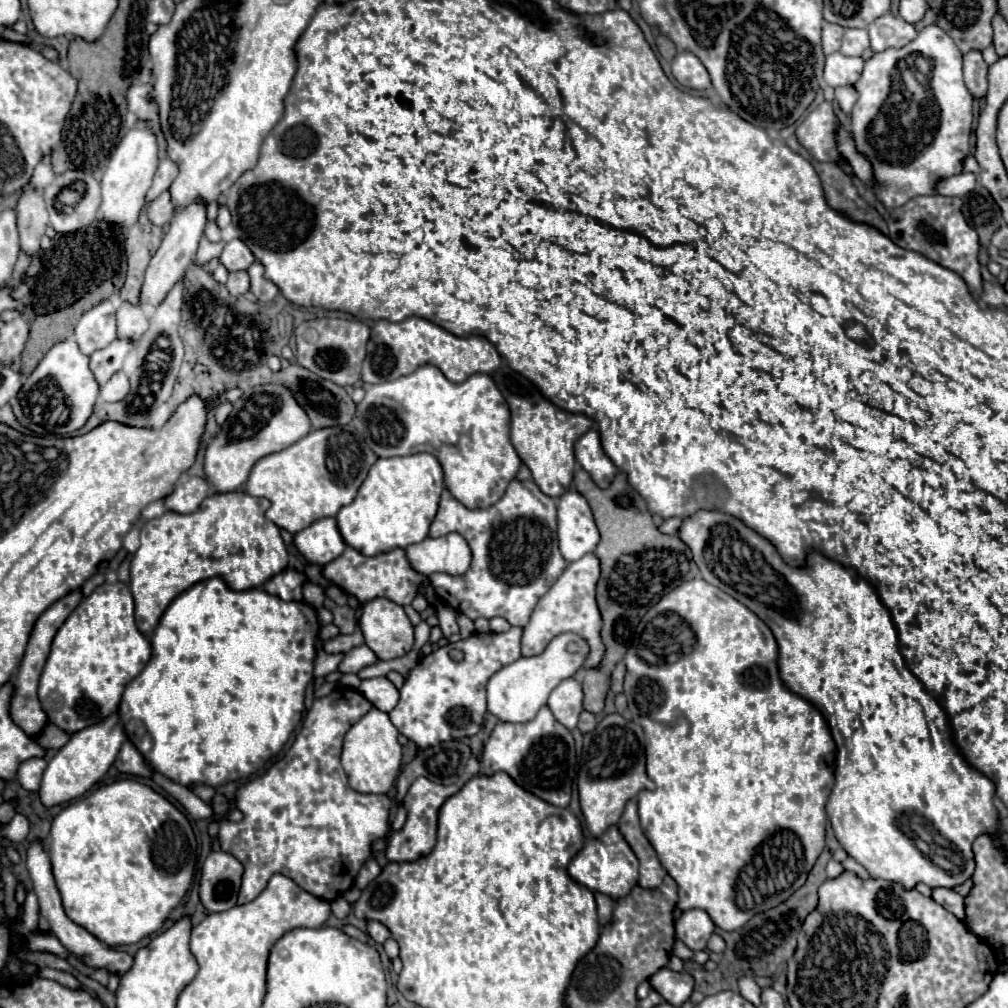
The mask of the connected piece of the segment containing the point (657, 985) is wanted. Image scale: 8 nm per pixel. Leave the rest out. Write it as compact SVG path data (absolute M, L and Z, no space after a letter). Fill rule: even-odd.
M660 968L652 978L650 986L672 1006L682 1006L694 988L694 978L686 972L672 972L670 968Z

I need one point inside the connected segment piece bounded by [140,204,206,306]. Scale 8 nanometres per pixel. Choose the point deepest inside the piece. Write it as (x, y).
(168, 265)

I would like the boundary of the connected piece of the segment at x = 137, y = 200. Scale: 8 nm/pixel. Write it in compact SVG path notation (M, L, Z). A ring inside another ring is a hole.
M136 122L130 132L122 138L116 152L112 154L104 178L102 178L102 204L98 208L98 214L102 222L108 226L118 226L122 230L130 228L134 222L138 222L138 216L142 212L144 196L152 184L152 176L156 172L158 162L158 146L154 134L148 130L144 122Z

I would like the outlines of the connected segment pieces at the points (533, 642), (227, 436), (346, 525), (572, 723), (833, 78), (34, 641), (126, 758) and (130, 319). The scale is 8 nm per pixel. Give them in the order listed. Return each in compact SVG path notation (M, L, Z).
M586 554L584 558L570 562L566 566L566 570L562 572L562 576L556 580L556 584L550 588L550 592L546 592L546 596L542 596L542 600L538 600L530 622L526 624L524 632L522 632L522 656L534 656L538 652L542 652L546 648L546 644L562 634L562 632L576 632L578 636L586 638L590 642L590 656L586 660L586 668L590 666L598 666L602 660L602 642L600 642L600 612L596 606L596 582L600 578L600 560L594 554Z
M270 382L246 392L232 408L228 420L218 430L218 436L206 448L204 470L216 492L232 492L244 486L252 466L274 452L280 452L312 430L310 418L304 408L296 402L292 390L286 384Z
M432 454L378 458L358 496L336 516L340 534L348 546L360 550L364 556L376 556L396 546L408 548L410 544L422 542L438 512L442 490L444 472Z
M568 678L550 694L548 706L560 724L574 730L578 724L578 716L584 710L582 700L584 700L582 684L576 678Z
M840 52L826 56L826 68L824 68L824 80L828 86L838 88L838 86L852 86L856 84L858 76L862 74L864 60L862 58L852 58L844 56Z
M70 592L68 596L64 596L58 602L54 602L46 612L42 612L42 616L36 620L36 624L34 624L34 628L30 632L28 648L26 648L26 654L22 658L22 664L20 664L18 672L10 678L10 684L14 686L14 694L12 694L12 700L10 700L10 716L12 716L14 724L26 732L26 736L40 736L42 730L44 730L44 726L48 724L48 716L42 710L40 700L38 700L38 694L36 694L38 680L40 680L42 668L46 664L46 656L50 652L50 642L54 638L54 632L64 624L66 616L78 606L80 600L82 600L80 592Z
M126 740L116 756L116 768L120 772L126 772L126 774L136 774L136 776L144 776L144 778L150 778L150 770L148 766L144 764L144 758L142 754L134 748L134 744L130 744L130 740Z
M128 302L120 304L116 318L118 318L118 326L116 326L118 338L128 338L128 340L136 342L148 328L148 318L144 316L144 310L140 306L132 306Z

